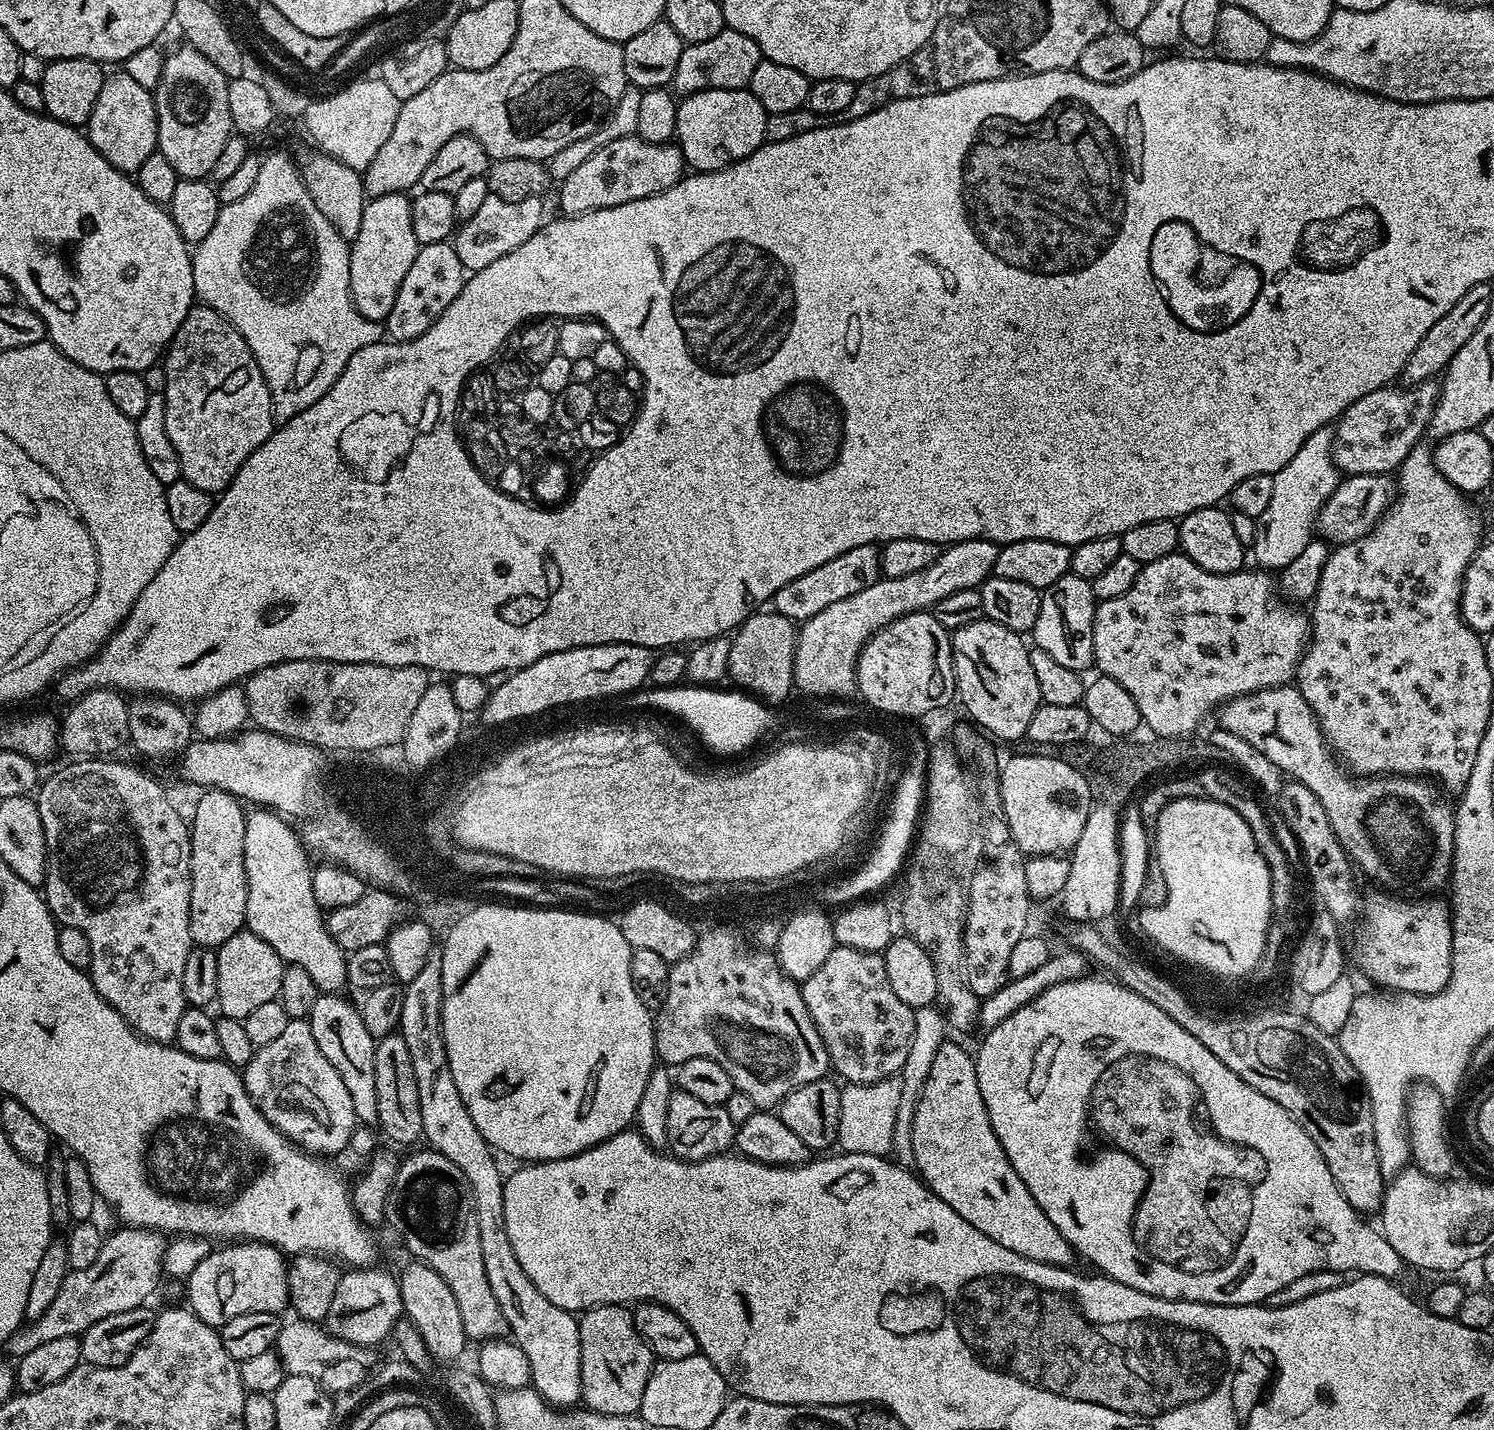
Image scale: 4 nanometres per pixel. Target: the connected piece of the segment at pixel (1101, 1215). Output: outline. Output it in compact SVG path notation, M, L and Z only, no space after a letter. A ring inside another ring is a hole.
M1085 978L1062 982L1058 986L1050 986L1050 990L1043 992L1039 998L1022 1006L1022 1010L1010 1014L1010 1018L1006 1018L1006 1022L987 1029L985 1036L988 1037L981 1042L980 1049L975 1049L974 1052L978 1090L982 1094L982 1102L988 1111L990 1126L994 1126L994 1134L998 1138L998 1142L1002 1142L1002 1150L1006 1150L1006 1158L1014 1166L1018 1178L1022 1178L1026 1190L1030 1190L1034 1202L1038 1202L1038 1206L1042 1206L1046 1218L1050 1218L1050 1222L1054 1222L1054 1226L1060 1231L1062 1238L1066 1238L1066 1242L1070 1242L1073 1253L1080 1255L1081 1252L1096 1267L1093 1269L1099 1270L1103 1275L1122 1282L1134 1290L1167 1300L1189 1300L1199 1304L1258 1304L1267 1301L1268 1297L1273 1296L1278 1290L1282 1290L1282 1286L1294 1282L1294 1278L1302 1278L1302 1274L1310 1274L1311 1272L1342 1272L1345 1274L1356 1272L1352 1274L1367 1274L1372 1278L1396 1278L1400 1271L1405 1271L1404 1259L1394 1251L1390 1242L1386 1242L1383 1231L1377 1230L1375 1227L1372 1229L1364 1221L1367 1219L1361 1213L1354 1211L1350 1202L1346 1202L1346 1198L1342 1198L1342 1190L1338 1190L1338 1186L1330 1174L1330 1166L1326 1166L1326 1158L1322 1158L1322 1154L1318 1150L1318 1146L1314 1146L1310 1134L1306 1134L1306 1130L1302 1130L1302 1126L1289 1112L1282 1110L1282 1106L1278 1106L1278 1102L1266 1098L1266 1094L1258 1094L1258 1090L1254 1090L1249 1084L1242 1082L1242 1078L1238 1078L1238 1074L1234 1074L1234 1070L1230 1070L1225 1064L1218 1062L1218 1058L1214 1058L1214 1054L1210 1054L1210 1050L1206 1050L1206 1046L1202 1046L1202 1042L1198 1042L1198 1038L1194 1038L1194 1034L1182 1030L1182 1026L1178 1026L1178 1022L1174 1022L1174 1018L1162 1014L1162 1010L1158 1010L1158 1006L1154 1006L1154 1002L1146 1002L1146 998L1124 988L1121 984L1116 983L1115 979L1104 979L1108 980Z

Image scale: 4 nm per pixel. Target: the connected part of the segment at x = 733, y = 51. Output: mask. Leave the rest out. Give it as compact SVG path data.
M726 26L706 42L685 46L682 50L682 58L678 58L678 70L674 70L671 87L684 96L711 88L722 90L748 88L761 59L754 38L746 38L746 34L738 34L738 30Z

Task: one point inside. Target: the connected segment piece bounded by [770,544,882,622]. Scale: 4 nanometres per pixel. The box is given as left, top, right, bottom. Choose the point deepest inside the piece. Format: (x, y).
(799, 600)

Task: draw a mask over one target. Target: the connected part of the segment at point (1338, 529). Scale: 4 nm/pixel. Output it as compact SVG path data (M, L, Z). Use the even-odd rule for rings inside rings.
M1358 474L1357 476L1344 476L1340 485L1326 498L1322 510L1316 516L1315 531L1319 539L1332 546L1349 544L1362 538L1367 532L1372 532L1374 526L1382 517L1384 511L1392 505L1396 498L1398 484L1391 475L1371 476Z

